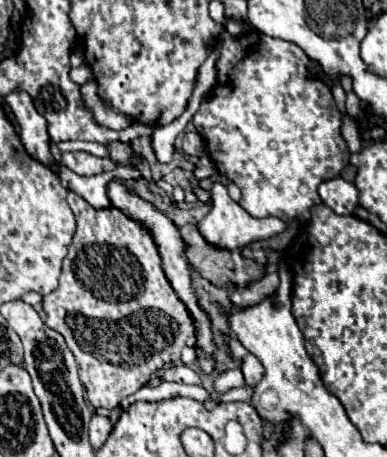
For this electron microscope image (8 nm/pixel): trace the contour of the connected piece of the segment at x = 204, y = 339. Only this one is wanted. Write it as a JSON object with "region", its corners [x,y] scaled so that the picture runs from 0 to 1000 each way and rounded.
{"region":[[[297,396],[282,400],[282,435],[292,440],[292,453],[313,457],[313,462],[328,466],[339,479],[359,484],[359,488],[390,510],[390,519],[395,519],[395,527],[401,527],[401,536],[406,536],[406,545],[411,545],[416,575],[421,575],[421,593],[426,593],[426,602],[432,602],[432,611],[437,611],[437,619],[442,619],[442,628],[452,632],[452,641],[457,641],[463,654],[483,667],[494,694],[504,698],[504,711],[509,711],[509,716],[504,716],[504,720],[509,720],[509,759],[525,764],[530,772],[550,772],[550,764],[556,764],[556,759],[550,759],[550,733],[545,733],[545,720],[535,716],[535,711],[540,711],[540,694],[535,694],[530,681],[514,676],[509,654],[504,654],[504,646],[499,646],[499,632],[494,632],[494,584],[488,584],[488,575],[478,571],[478,558],[473,558],[478,532],[468,527],[452,488],[447,488],[421,462],[401,457],[390,444],[380,444],[380,440],[359,435],[354,427],[333,422],[313,400],[297,400]]]}

